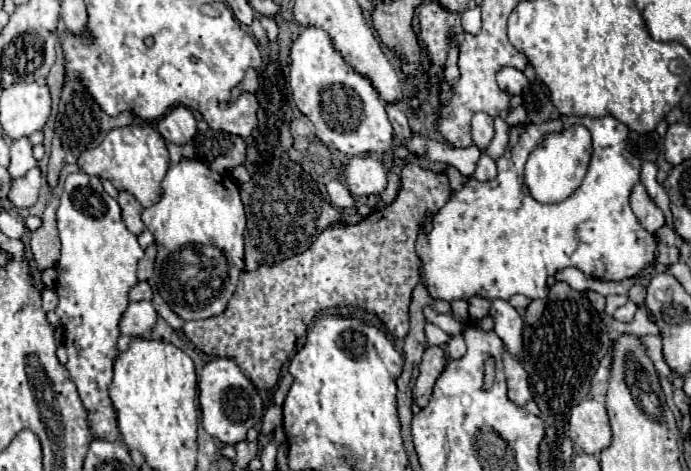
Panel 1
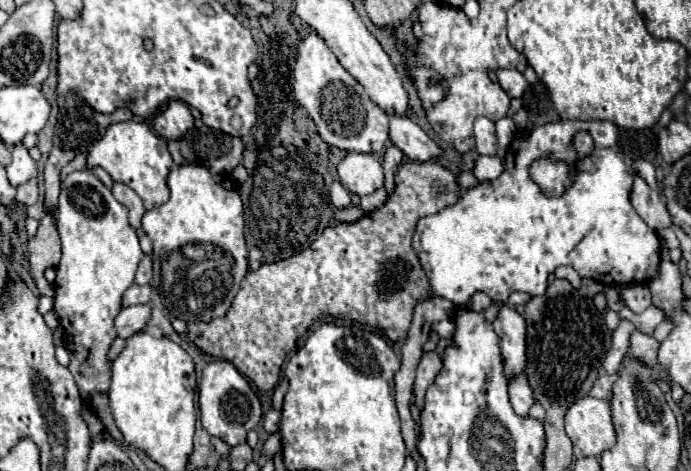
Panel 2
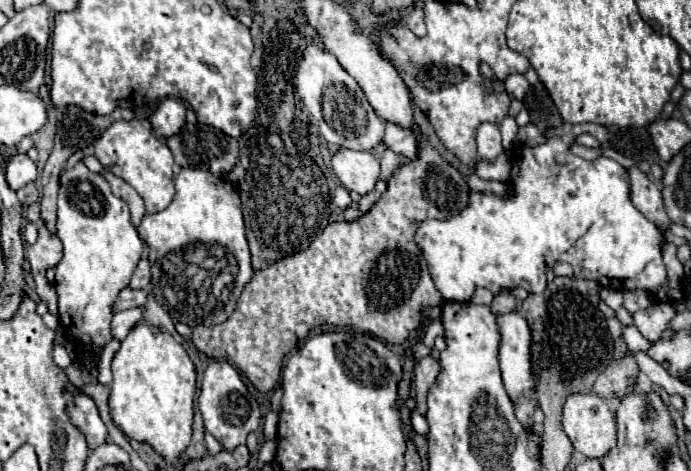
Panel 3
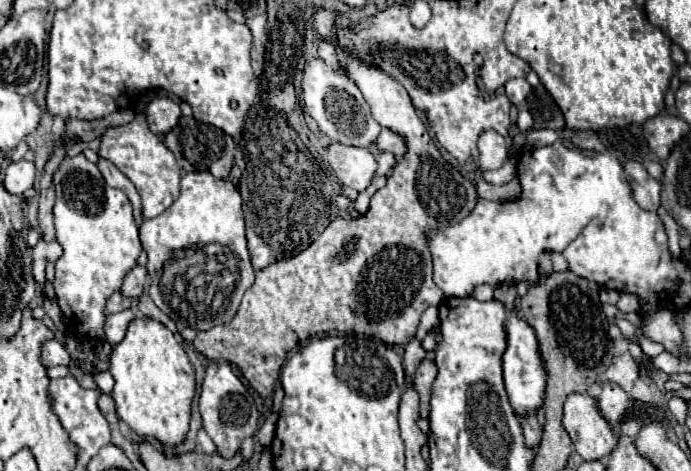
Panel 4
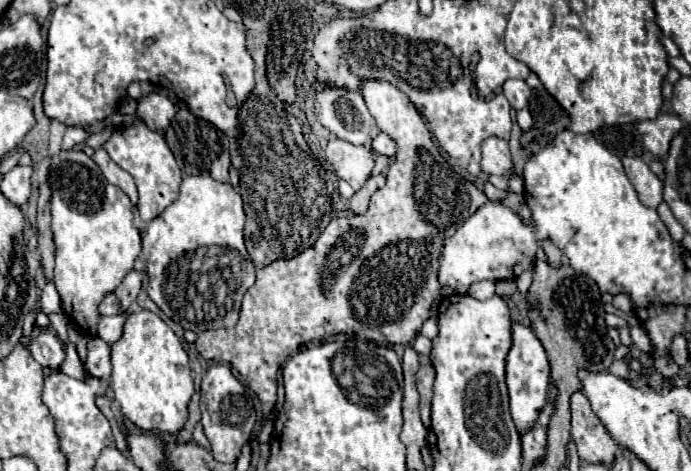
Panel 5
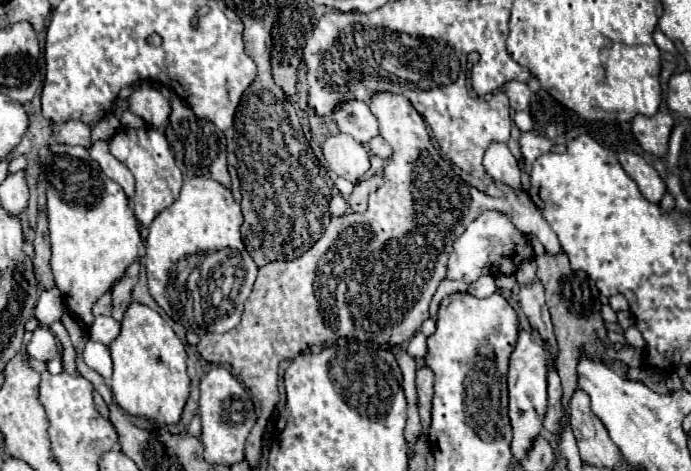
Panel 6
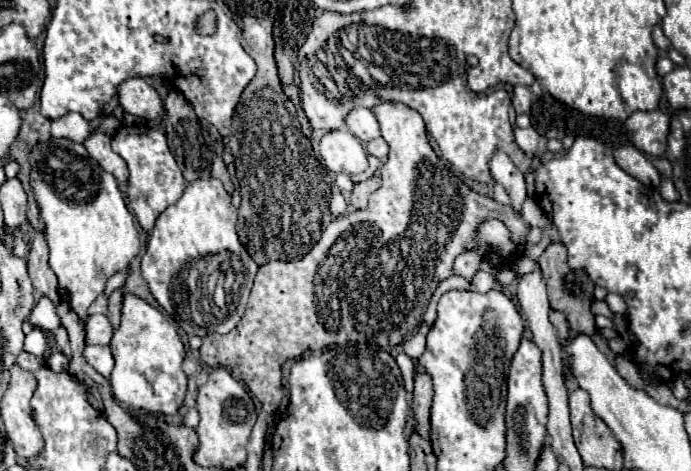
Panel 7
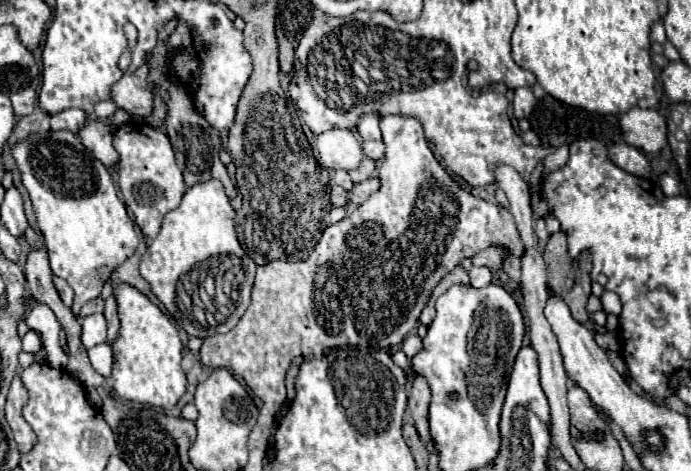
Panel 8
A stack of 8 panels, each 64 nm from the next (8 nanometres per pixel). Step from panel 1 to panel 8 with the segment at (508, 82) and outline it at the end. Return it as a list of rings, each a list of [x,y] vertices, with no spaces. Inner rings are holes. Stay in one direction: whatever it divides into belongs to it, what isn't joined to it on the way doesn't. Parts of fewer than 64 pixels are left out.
[[[518,88],[516,94],[514,94],[514,102],[512,102],[514,116],[518,120],[520,118],[528,118],[530,112],[532,112],[532,108],[534,108],[534,104],[536,104],[536,98],[534,98],[532,90],[530,88]]]

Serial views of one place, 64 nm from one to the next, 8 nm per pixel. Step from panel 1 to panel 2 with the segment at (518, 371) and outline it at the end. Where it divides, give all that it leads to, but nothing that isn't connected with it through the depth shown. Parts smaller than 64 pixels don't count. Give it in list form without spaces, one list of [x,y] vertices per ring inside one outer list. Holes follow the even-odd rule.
[[[520,374],[520,376],[512,378],[508,382],[508,392],[510,392],[510,402],[514,406],[514,412],[518,416],[528,416],[528,410],[534,404],[534,398],[532,398],[532,390],[528,386],[526,376]]]

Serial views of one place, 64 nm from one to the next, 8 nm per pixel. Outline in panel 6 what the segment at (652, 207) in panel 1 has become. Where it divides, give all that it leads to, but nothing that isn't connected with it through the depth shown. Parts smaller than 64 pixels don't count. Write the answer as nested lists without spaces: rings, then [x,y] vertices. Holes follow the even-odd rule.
[[[620,152],[618,162],[628,172],[628,176],[632,176],[632,180],[636,180],[636,184],[646,200],[660,202],[660,198],[666,192],[666,184],[662,182],[662,178],[658,176],[658,172],[654,170],[652,164],[648,164],[636,152]]]

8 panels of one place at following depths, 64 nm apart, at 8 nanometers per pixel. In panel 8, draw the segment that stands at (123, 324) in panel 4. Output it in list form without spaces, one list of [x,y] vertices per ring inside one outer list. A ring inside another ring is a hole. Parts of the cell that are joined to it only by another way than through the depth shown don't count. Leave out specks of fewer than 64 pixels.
[[[92,314],[82,320],[82,334],[80,340],[86,348],[106,342],[106,320],[102,314]]]

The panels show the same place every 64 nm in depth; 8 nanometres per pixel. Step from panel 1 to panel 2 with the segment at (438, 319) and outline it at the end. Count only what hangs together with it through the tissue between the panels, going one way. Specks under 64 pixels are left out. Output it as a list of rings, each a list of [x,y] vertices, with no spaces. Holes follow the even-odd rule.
[[[442,320],[442,322],[434,322],[432,324],[432,330],[430,332],[434,332],[434,334],[438,334],[440,338],[452,338],[452,332],[454,332],[454,324],[452,324],[452,320]]]

